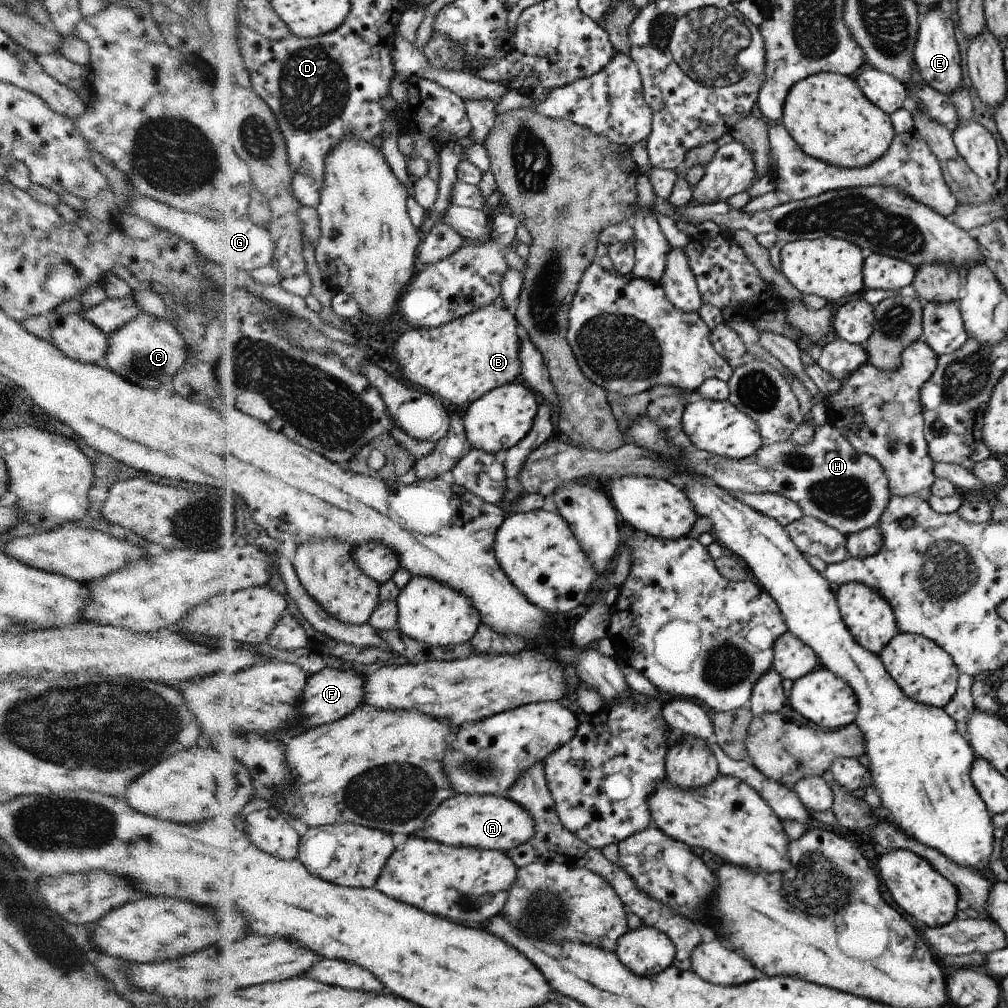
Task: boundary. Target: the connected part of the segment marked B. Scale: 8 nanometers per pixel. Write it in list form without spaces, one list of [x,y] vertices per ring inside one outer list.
[[[502,298],[438,328],[412,329],[396,344],[396,358],[412,382],[429,388],[452,409],[466,410],[490,390],[520,374],[520,336],[515,314]]]

